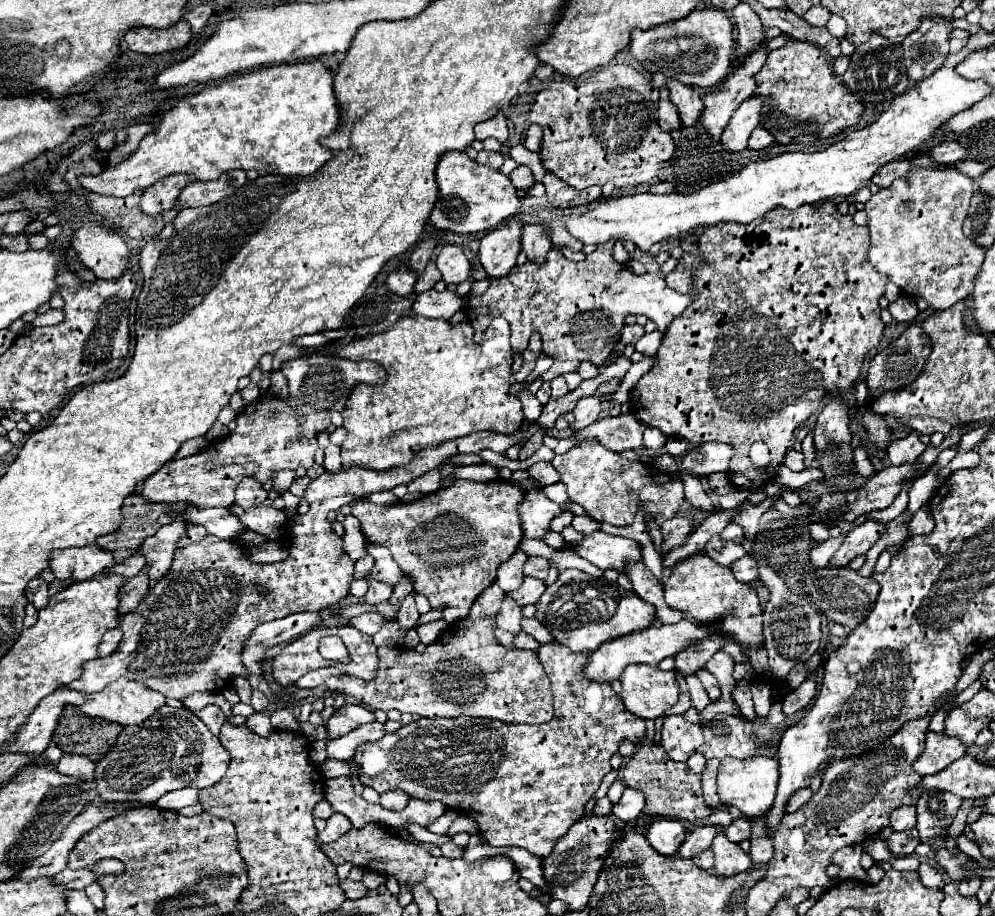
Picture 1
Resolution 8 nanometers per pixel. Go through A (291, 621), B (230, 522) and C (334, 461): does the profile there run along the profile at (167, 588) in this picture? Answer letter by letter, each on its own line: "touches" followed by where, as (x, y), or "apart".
A: touches (267, 622)
B: touches (221, 538)
C: touches (333, 471)

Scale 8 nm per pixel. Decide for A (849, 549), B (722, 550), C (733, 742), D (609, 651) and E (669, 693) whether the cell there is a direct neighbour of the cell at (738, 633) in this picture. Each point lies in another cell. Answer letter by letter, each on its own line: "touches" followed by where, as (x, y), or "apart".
A: apart
B: touches (715, 560)
C: apart
D: touches (702, 623)
E: apart

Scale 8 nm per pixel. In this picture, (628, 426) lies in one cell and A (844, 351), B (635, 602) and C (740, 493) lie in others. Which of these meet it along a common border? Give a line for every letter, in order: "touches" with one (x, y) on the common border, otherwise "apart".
A: touches (638, 418)
B: apart
C: apart

